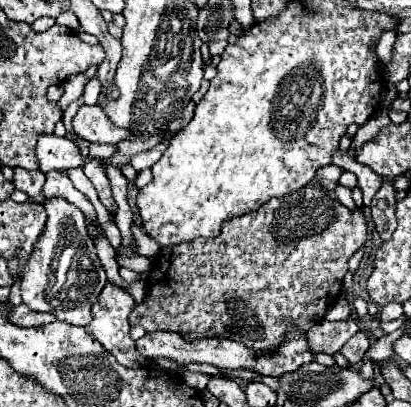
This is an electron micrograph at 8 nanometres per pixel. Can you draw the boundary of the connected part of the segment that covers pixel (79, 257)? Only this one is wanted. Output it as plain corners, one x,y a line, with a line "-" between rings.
49,198
45,202
47,226
33,260
29,260
29,272
21,276
23,304
35,312
49,312
57,320
83,326
89,322
89,308
97,302
101,288
105,288
105,270
97,258
95,244
85,236
83,212
69,204
65,198

